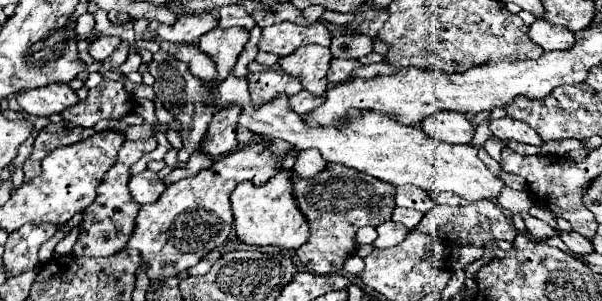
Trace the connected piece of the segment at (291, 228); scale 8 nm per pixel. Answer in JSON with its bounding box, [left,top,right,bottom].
[231,170,309,250]

